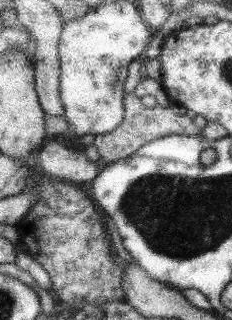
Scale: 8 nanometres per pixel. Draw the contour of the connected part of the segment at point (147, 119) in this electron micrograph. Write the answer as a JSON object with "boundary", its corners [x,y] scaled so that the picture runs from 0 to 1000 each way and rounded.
{"boundary":[[[530,291],[530,369],[522,381],[478,413],[405,422],[392,456],[409,459],[409,469],[427,478],[431,506],[470,513],[496,506],[496,500],[547,494],[668,431],[741,419],[849,428],[866,425],[866,403],[849,400],[806,359],[746,353],[733,331],[703,334],[672,325],[659,338],[634,338],[634,331],[616,331],[603,306],[591,306],[573,291]]]}

